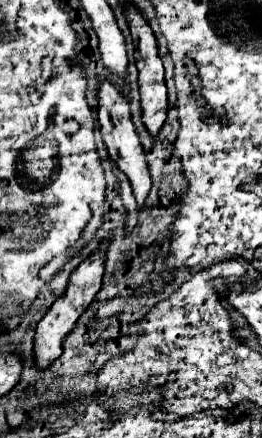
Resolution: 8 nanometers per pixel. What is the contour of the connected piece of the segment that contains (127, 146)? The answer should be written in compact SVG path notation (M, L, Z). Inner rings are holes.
M102 82L100 84L100 94L98 94L98 120L100 120L102 140L104 140L104 144L108 148L110 158L128 176L138 206L144 206L144 200L146 200L146 196L148 196L148 192L152 188L152 178L150 178L146 154L144 154L144 148L140 146L138 134L136 134L134 124L130 120L130 108L128 108L128 104L124 104L124 100L120 100L120 92L116 92L116 86L110 84L110 82Z

